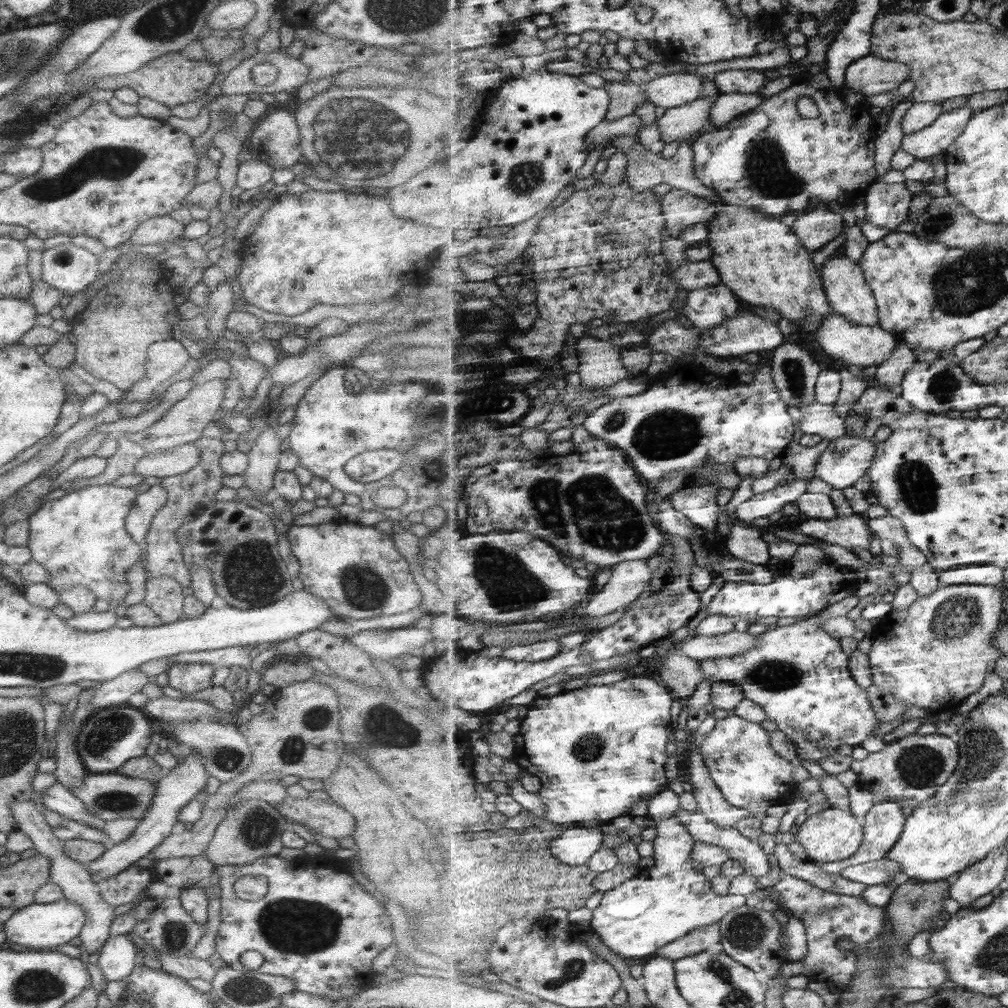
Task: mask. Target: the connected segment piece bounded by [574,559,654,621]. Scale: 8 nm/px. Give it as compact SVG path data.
M643 559L620 562L611 571L612 574L603 585L603 590L595 590L595 594L589 600L591 604L586 602L584 606L587 608L578 609L574 615L583 616L585 621L593 616L605 616L623 608L625 604L639 599L649 588L654 570L648 559Z

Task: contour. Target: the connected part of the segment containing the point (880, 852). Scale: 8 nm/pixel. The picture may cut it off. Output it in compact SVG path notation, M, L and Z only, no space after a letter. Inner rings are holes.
M889 800L877 802L869 814L866 814L865 819L862 847L851 858L819 864L823 870L841 875L848 866L865 864L887 857L889 851L901 838L908 816L897 801Z

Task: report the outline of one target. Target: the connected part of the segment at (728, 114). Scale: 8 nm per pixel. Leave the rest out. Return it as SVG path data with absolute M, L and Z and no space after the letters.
M718 93L716 95L715 104L711 109L710 122L704 125L704 128L702 128L699 134L702 135L709 127L725 126L738 116L751 113L764 101L764 99L761 93Z

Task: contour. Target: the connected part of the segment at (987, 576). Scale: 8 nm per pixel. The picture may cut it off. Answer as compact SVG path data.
M972 564L939 571L942 584L980 584L999 586L1005 580L1005 568L997 565Z

